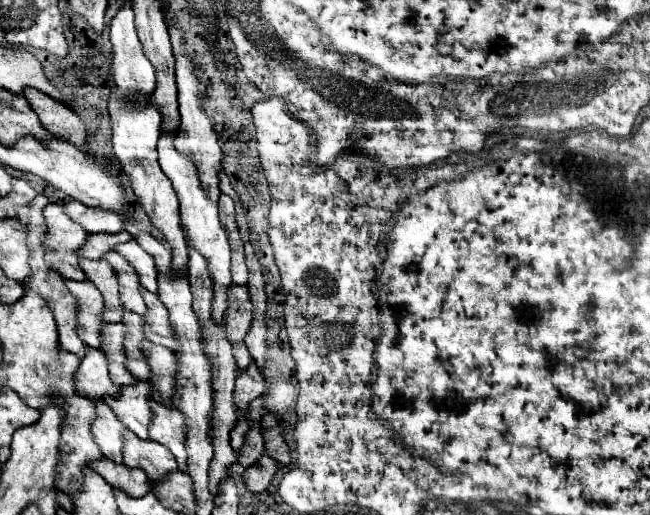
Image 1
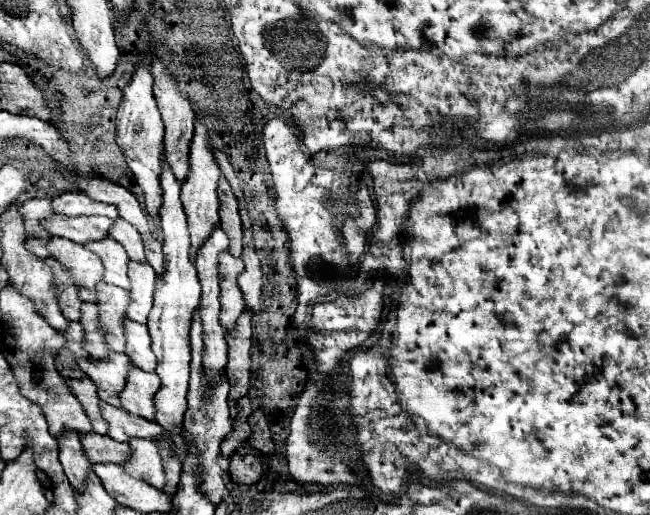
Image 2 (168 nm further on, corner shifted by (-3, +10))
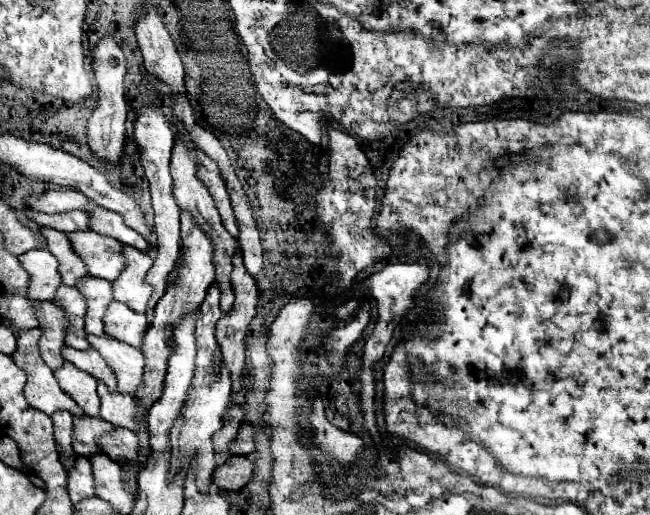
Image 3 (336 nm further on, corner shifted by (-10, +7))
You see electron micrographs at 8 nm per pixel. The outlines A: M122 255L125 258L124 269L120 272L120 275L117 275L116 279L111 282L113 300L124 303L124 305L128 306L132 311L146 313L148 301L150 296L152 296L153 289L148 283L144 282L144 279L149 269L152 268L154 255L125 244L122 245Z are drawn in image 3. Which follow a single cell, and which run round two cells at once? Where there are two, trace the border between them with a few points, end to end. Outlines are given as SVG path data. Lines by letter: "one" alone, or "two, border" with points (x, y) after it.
A: one

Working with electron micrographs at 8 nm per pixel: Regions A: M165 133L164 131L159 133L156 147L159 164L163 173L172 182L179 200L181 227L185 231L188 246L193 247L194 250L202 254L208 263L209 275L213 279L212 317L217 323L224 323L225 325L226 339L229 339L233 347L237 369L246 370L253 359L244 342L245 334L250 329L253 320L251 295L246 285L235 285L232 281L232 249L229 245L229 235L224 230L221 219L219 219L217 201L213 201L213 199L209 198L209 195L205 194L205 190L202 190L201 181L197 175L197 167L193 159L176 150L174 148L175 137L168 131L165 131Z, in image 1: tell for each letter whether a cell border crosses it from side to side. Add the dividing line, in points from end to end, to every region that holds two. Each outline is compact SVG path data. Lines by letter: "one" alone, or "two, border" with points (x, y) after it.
A: two, border (232, 283), (228, 286), (228, 305), (222, 317), (223, 322)

